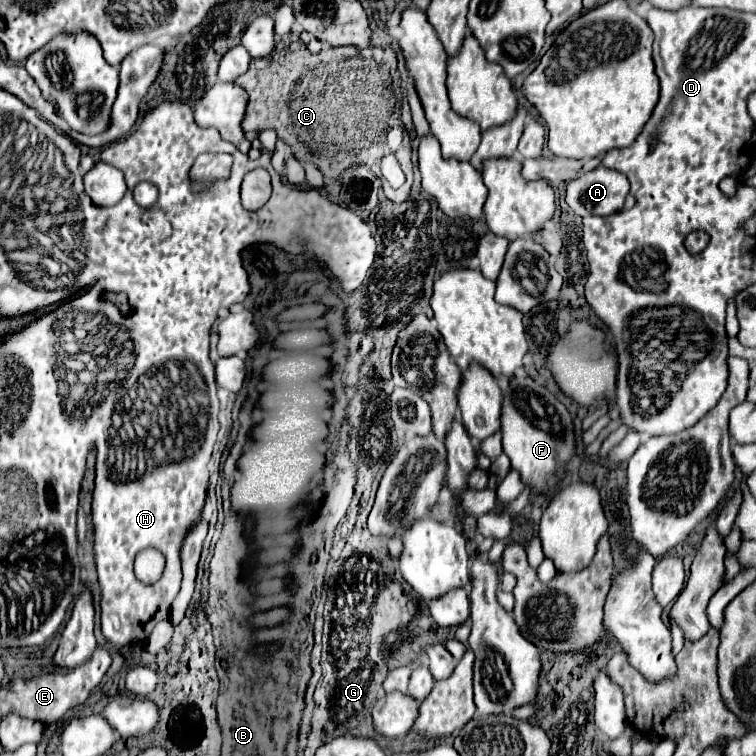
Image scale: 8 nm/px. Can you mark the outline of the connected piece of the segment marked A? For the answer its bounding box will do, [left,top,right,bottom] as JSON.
[567,166,629,216]

